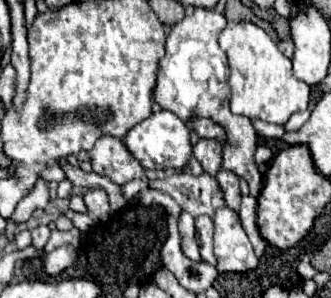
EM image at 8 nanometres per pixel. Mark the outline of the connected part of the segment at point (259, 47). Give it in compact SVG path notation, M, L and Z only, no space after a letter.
M228 22L220 34L220 48L232 66L230 110L248 118L260 118L272 124L284 124L294 112L306 110L310 102L310 86L298 82L292 74L292 62L278 50L276 42L252 22Z

